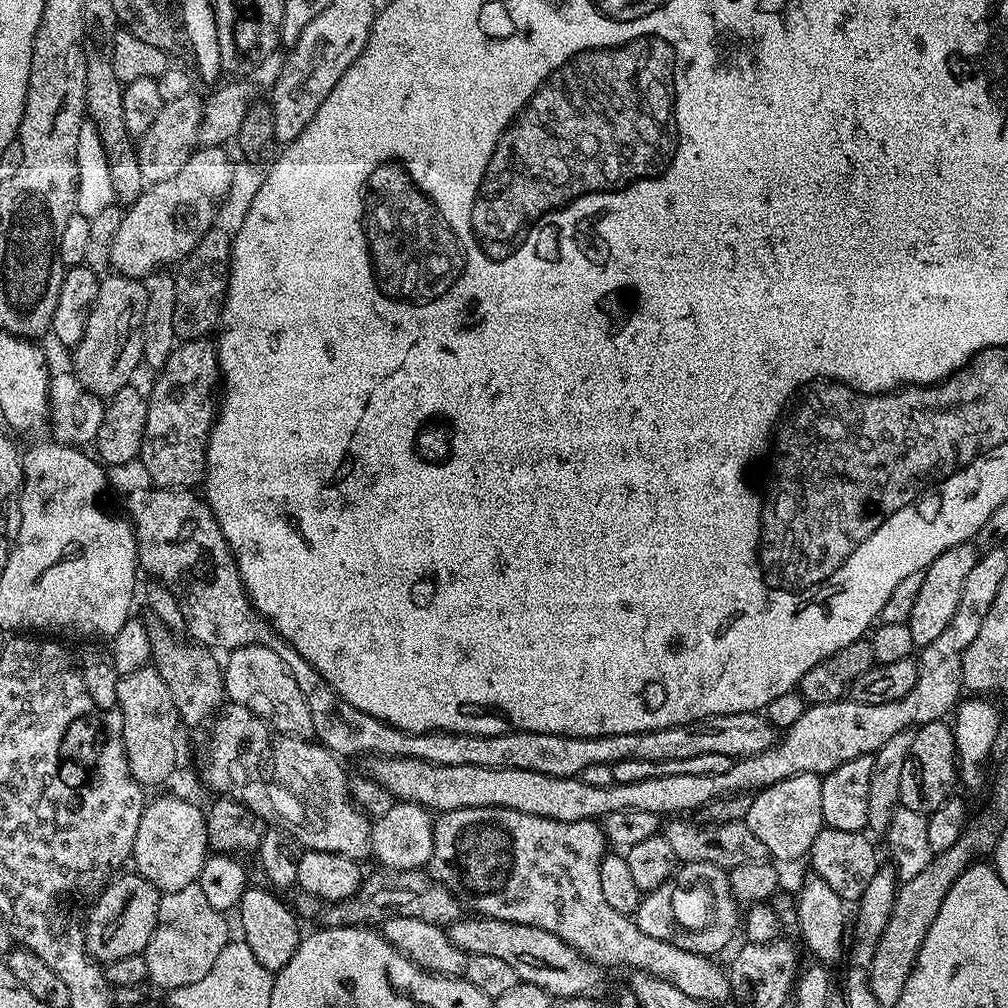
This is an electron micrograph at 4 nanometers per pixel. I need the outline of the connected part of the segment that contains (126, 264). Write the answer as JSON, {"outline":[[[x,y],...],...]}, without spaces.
{"outline":[[[220,146],[197,147],[178,174],[165,181],[149,183],[139,198],[127,205],[122,226],[118,226],[118,234],[114,234],[114,246],[110,246],[110,265],[119,275],[144,280],[159,269],[156,268],[159,264],[175,265],[190,255],[203,236],[214,228],[216,211],[232,188],[232,160],[224,151]]]}

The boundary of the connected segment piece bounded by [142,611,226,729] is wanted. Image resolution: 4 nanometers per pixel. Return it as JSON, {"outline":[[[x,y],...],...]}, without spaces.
{"outline":[[[145,611],[142,619],[152,647],[151,667],[155,668],[158,674],[162,674],[162,682],[166,682],[166,690],[170,690],[174,698],[174,706],[180,715],[181,725],[185,729],[198,727],[204,719],[207,721],[226,700],[224,670],[221,661],[216,661],[217,653],[195,642],[179,644],[172,637],[175,636],[173,629],[166,627],[150,611]]]}

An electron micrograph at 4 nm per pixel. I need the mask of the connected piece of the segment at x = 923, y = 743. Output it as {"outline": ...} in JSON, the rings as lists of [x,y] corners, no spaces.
{"outline":[[[944,720],[919,725],[914,731],[914,742],[910,742],[906,766],[902,766],[899,807],[925,814],[938,810],[953,795],[955,784],[958,784],[958,753],[953,725]]]}

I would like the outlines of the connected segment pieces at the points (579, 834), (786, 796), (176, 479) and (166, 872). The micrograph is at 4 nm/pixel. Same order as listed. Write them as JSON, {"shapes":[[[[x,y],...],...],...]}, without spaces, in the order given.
{"shapes":[[[[474,806],[473,808],[450,810],[443,813],[433,823],[432,829],[434,830],[434,850],[427,862],[426,871],[439,884],[444,884],[446,890],[450,890],[450,894],[454,894],[467,911],[468,908],[472,911],[469,913],[475,914],[477,917],[489,916],[502,922],[518,922],[519,924],[538,926],[538,930],[548,930],[550,934],[562,938],[562,942],[566,942],[574,950],[578,950],[578,954],[582,954],[591,964],[595,964],[601,969],[607,970],[607,968],[616,968],[619,964],[629,964],[629,969],[645,972],[651,976],[657,976],[659,980],[670,982],[670,986],[682,990],[682,994],[690,994],[690,998],[702,1001],[705,1006],[724,1004],[727,1002],[728,996],[730,1000],[730,997],[733,995],[731,980],[728,979],[725,969],[723,967],[719,968],[715,964],[717,961],[713,957],[700,956],[696,952],[682,950],[670,942],[662,942],[658,938],[650,938],[650,934],[642,934],[642,930],[638,930],[636,921],[632,916],[618,914],[618,910],[614,910],[614,906],[608,905],[606,897],[602,895],[602,881],[598,878],[600,867],[602,866],[602,858],[606,854],[606,841],[603,827],[597,821],[579,820],[571,824],[570,822],[551,820],[545,816],[522,814],[522,810],[510,810],[502,806]]],[[[815,772],[794,774],[769,788],[761,788],[752,796],[752,805],[746,817],[748,828],[766,846],[773,861],[796,860],[812,851],[814,838],[825,827],[822,818],[822,779]]],[[[211,339],[199,340],[185,340],[177,343],[174,351],[170,354],[170,358],[164,364],[163,368],[159,369],[156,381],[152,384],[152,392],[147,393],[148,398],[148,413],[146,414],[146,430],[142,438],[142,446],[140,447],[140,454],[138,459],[145,464],[146,470],[149,471],[149,476],[152,479],[153,485],[157,488],[170,488],[173,490],[192,490],[197,486],[203,485],[204,472],[208,469],[206,462],[206,454],[208,453],[208,435],[212,432],[212,425],[214,423],[214,400],[212,404],[212,395],[217,395],[218,385],[221,383],[222,377],[220,375],[220,359],[216,357],[216,345]]],[[[160,796],[156,801],[145,803],[144,813],[138,822],[138,834],[134,838],[134,846],[130,857],[135,871],[139,872],[160,889],[161,893],[182,890],[182,886],[190,886],[200,879],[200,871],[204,861],[208,859],[210,849],[208,847],[208,822],[205,813],[200,812],[196,804],[183,800],[180,796]]]]}

